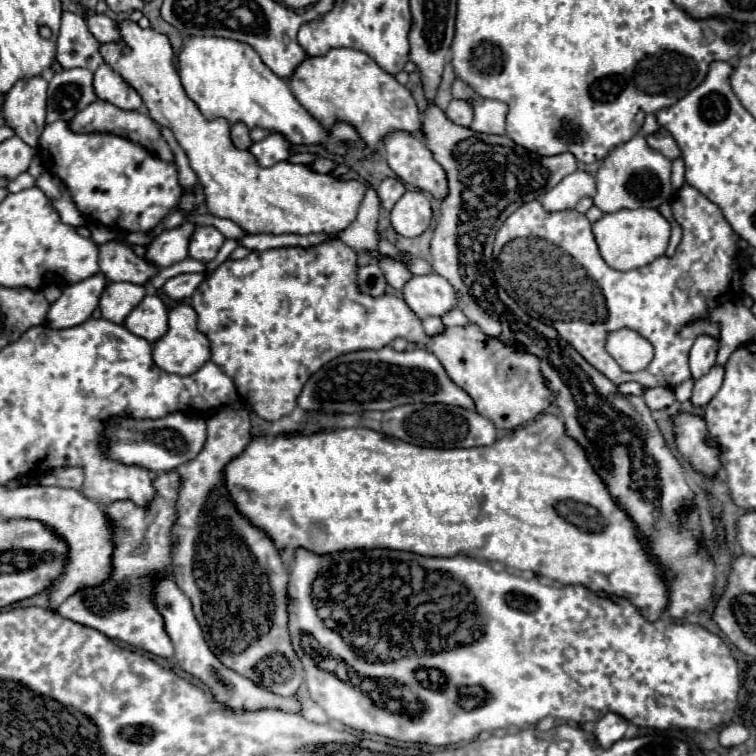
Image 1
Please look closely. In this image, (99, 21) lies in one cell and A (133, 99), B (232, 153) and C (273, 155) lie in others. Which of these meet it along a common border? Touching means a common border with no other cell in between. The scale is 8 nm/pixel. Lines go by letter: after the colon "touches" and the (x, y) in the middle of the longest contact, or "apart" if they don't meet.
A: apart
B: touches (117, 32)
C: apart

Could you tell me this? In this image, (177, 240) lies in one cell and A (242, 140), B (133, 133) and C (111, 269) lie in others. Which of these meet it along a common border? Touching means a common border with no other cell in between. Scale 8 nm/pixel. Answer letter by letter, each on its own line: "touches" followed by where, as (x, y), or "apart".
A: apart
B: apart
C: touches (152, 262)

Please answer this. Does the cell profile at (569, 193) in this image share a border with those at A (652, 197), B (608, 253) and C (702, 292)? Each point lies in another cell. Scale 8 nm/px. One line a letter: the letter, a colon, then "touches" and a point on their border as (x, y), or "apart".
A: touches (595, 186)
B: apart
C: touches (554, 211)

